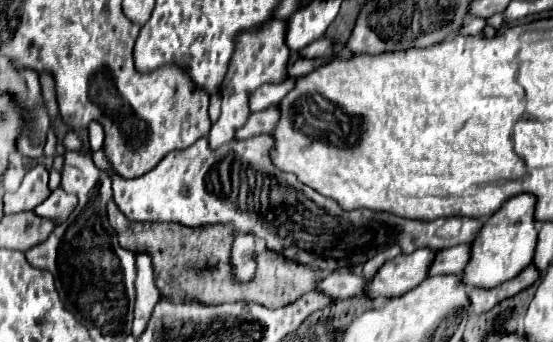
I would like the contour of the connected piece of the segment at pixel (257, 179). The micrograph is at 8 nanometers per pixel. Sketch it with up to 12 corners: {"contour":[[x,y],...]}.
{"contour":[[272,136],[200,138],[142,178],[128,220],[230,224],[312,270],[398,244],[438,252],[482,220],[414,222],[278,170]]}

